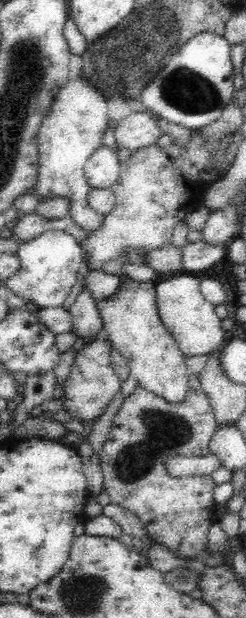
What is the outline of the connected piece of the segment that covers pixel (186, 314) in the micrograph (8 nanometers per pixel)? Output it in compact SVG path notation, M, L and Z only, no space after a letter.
M177 275L156 284L156 309L165 328L176 340L185 356L209 355L222 347L226 332L214 312L215 305L206 301L199 288L199 279L192 275Z

